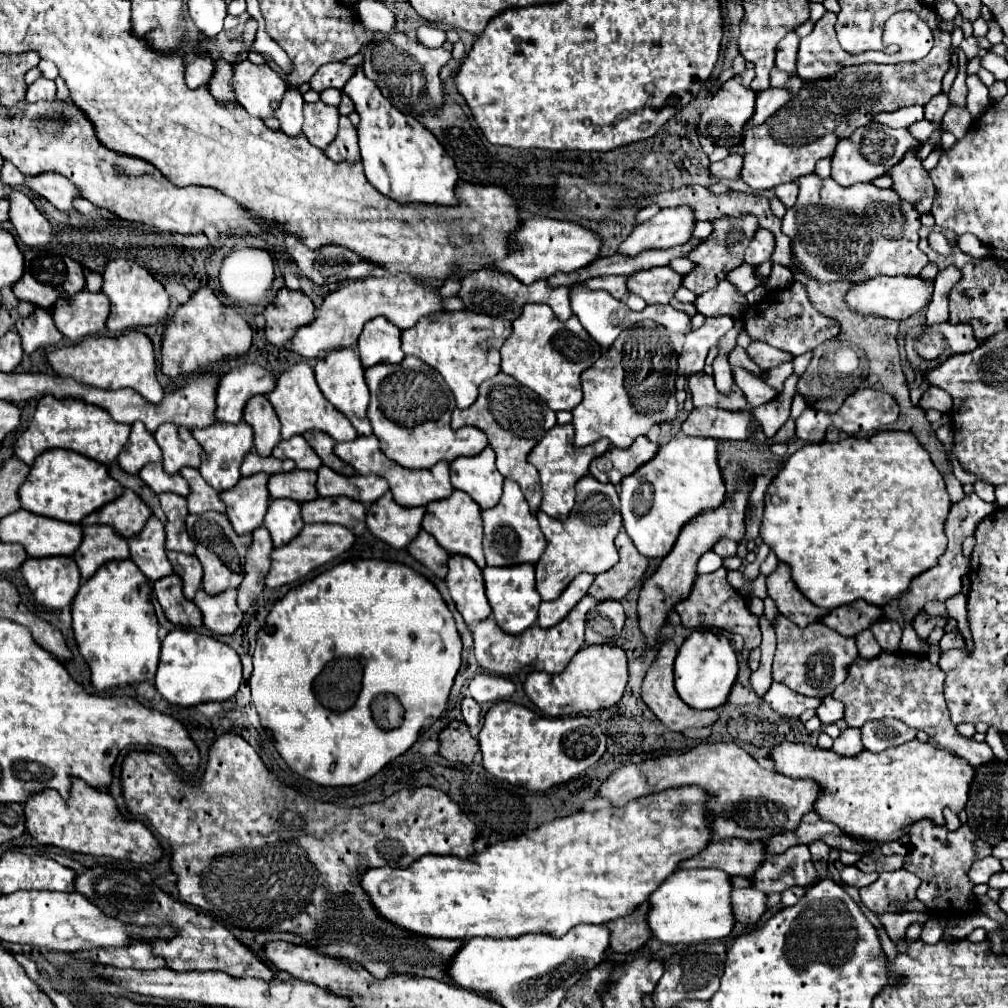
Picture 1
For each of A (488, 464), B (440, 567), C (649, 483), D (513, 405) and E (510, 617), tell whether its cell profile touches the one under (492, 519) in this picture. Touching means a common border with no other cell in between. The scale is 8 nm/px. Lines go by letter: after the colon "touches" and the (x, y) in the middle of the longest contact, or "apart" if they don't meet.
A: touches (500, 497)
B: apart
C: apart
D: touches (521, 493)
E: touches (510, 565)

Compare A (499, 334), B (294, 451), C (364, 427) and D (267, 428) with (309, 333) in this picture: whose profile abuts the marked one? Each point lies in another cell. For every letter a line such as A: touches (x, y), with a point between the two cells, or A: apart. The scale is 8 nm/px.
A: touches (422, 317)
B: apart
C: touches (336, 349)
D: apart

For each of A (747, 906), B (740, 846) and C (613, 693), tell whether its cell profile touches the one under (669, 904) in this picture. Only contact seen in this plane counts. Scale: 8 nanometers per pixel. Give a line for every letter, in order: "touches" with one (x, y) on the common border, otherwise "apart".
A: touches (733, 909)
B: touches (707, 867)
C: apart

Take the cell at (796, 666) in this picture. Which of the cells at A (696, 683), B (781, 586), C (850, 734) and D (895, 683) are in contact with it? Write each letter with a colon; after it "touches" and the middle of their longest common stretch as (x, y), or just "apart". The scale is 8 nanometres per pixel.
A: apart
B: touches (796, 623)
C: apart
D: touches (846, 676)

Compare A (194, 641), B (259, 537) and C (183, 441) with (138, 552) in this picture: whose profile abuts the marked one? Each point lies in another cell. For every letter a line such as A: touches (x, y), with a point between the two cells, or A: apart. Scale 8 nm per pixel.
A: apart
B: apart
C: apart

